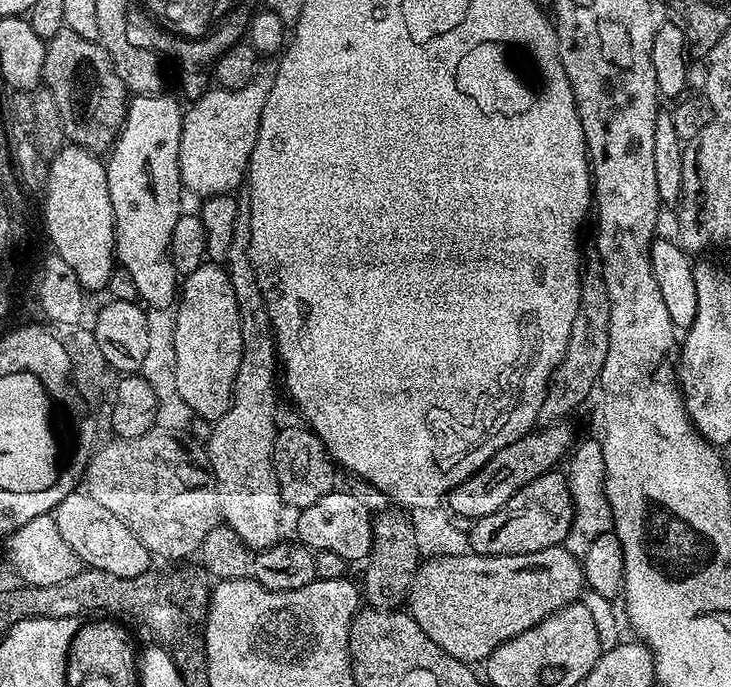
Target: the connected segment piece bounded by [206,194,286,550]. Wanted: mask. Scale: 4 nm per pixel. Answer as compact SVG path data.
M246 194L236 196L238 214L234 218L234 238L230 241L230 254L226 261L230 286L234 286L234 302L238 302L238 314L242 326L242 362L238 362L238 374L232 387L232 405L222 418L212 424L212 433L206 441L208 464L216 477L220 519L238 538L253 550L269 548L281 543L280 523L284 520L286 505L278 490L278 478L272 469L274 442L278 431L276 424L276 384L278 388L278 353L276 334L272 331L272 319L264 301L258 278L254 274L254 262L250 258L250 198Z

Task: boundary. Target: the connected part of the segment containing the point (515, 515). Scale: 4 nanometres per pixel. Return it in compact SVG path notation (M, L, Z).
M560 470L547 472L522 486L522 490L514 494L502 510L496 510L471 523L468 531L471 551L480 556L501 556L534 554L534 550L561 547L570 533L574 514L574 501L568 489L567 475Z

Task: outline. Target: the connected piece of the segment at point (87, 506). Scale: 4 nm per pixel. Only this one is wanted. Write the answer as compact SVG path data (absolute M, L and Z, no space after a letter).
M79 490L67 495L54 511L58 534L78 554L81 565L97 568L106 574L114 574L118 578L138 578L138 574L149 571L153 567L154 557L151 552L138 542L136 535L126 527L110 510L98 506L94 498L90 498L87 490Z

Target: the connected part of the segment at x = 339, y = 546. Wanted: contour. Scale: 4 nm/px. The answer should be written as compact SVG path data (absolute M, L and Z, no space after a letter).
M330 491L318 498L314 506L299 509L297 516L300 516L296 520L296 532L300 535L297 536L299 543L312 549L313 553L333 551L347 562L360 562L371 550L373 513L368 512L366 506L362 506L362 502L358 502L358 498L354 498L350 491Z

